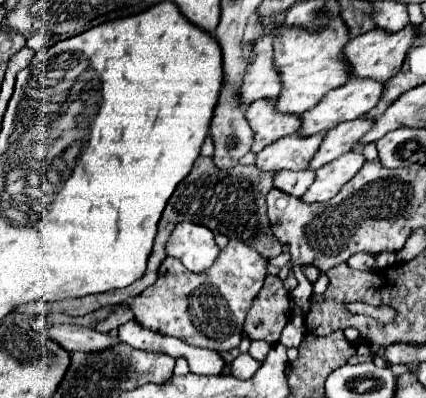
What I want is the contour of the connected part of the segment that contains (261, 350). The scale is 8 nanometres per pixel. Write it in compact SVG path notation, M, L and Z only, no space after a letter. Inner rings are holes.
M259 339L259 341L251 341L251 347L249 347L249 355L251 357L255 357L257 361L263 361L265 357L267 357L267 353L269 353L269 349L271 349L273 345L271 343L267 343L267 341L263 341L263 339Z

